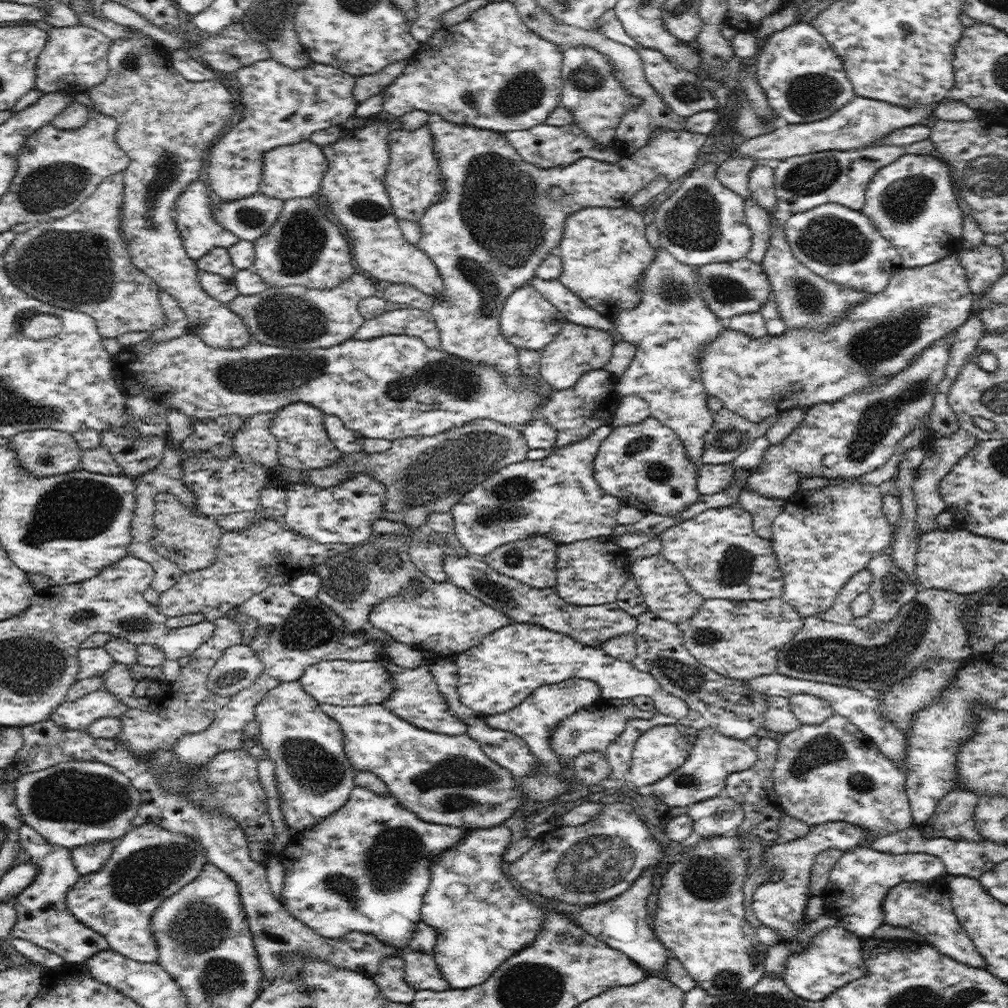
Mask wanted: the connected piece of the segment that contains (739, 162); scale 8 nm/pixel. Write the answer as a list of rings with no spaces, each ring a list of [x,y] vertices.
[[[731,156],[717,166],[717,179],[726,188],[739,194],[744,200],[751,196],[749,191],[749,174],[758,162],[755,158]]]

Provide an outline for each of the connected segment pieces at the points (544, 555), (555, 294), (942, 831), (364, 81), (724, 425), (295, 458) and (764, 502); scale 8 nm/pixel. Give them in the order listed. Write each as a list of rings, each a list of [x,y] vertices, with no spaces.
[[[532,535],[528,538],[507,542],[484,557],[494,570],[504,573],[534,588],[554,587],[557,583],[557,554],[560,544],[546,535]]]
[[[534,277],[529,284],[546,300],[549,300],[568,322],[614,331],[612,318],[602,317],[598,311],[593,310],[579,296],[563,286],[558,279],[548,281]]]
[[[956,787],[940,800],[930,820],[919,826],[920,832],[925,837],[980,842],[983,836],[974,820],[978,798],[975,793],[961,792]]]
[[[398,60],[398,62],[385,66],[383,71],[355,77],[354,98],[361,103],[364,99],[380,93],[383,88],[402,74],[407,63],[406,60]]]
[[[722,407],[714,413],[713,419],[712,426],[704,435],[705,451],[701,463],[732,463],[756,438],[770,434],[769,428],[776,422],[777,415],[755,423]]]
[[[293,402],[277,411],[269,425],[270,434],[278,441],[278,462],[299,473],[301,470],[319,469],[330,466],[342,458],[342,452],[328,438],[324,423],[323,412],[304,402]]]
[[[746,486],[740,492],[738,506],[751,514],[753,529],[756,531],[756,534],[766,540],[771,540],[771,527],[775,518],[784,508],[784,500],[760,496]]]

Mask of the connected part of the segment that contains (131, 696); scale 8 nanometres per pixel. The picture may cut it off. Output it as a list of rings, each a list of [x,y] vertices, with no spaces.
[[[124,663],[114,664],[102,675],[103,686],[112,694],[115,694],[126,706],[134,708],[141,704],[148,704],[150,698],[136,697],[135,686],[137,680],[130,674],[131,665]]]

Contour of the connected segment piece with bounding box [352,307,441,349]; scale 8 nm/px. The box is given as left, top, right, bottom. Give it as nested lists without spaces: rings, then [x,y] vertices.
[[[416,308],[384,312],[376,318],[365,320],[353,334],[356,340],[370,340],[378,336],[407,334],[421,338],[430,348],[441,346],[439,330],[430,311]]]

